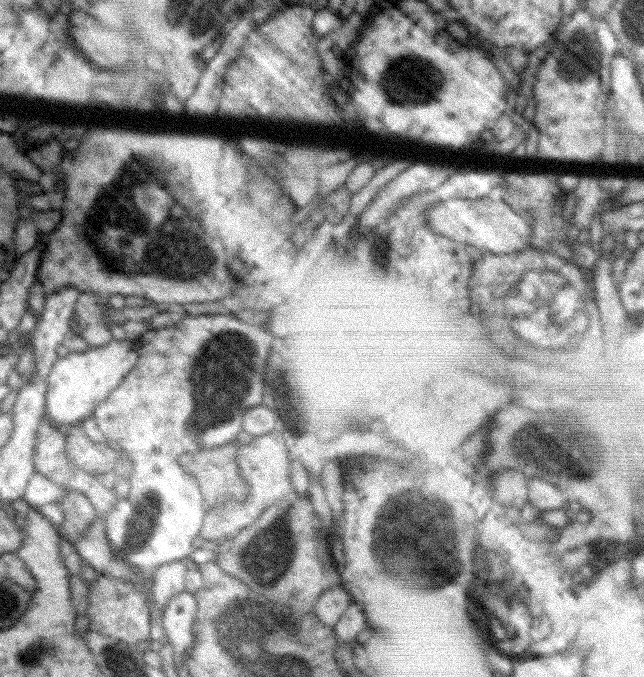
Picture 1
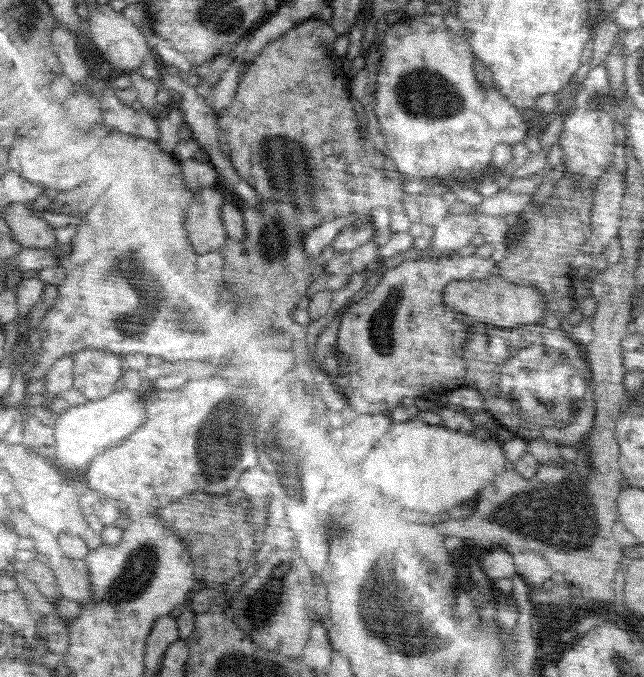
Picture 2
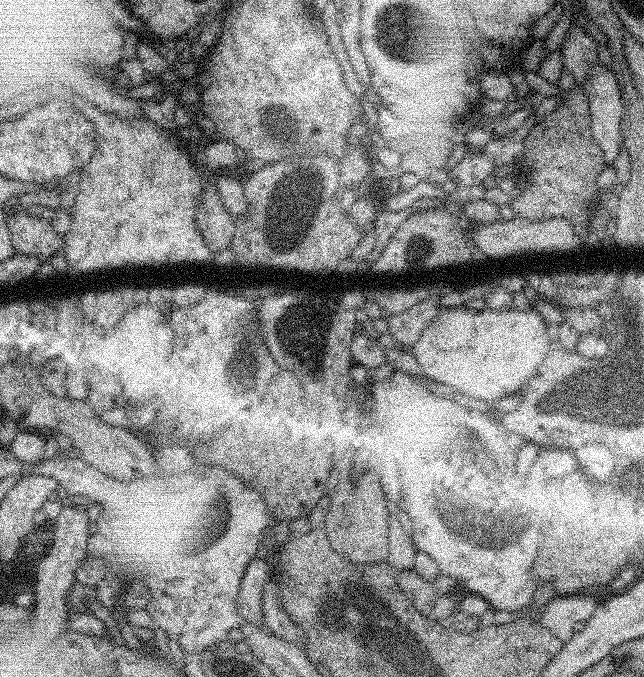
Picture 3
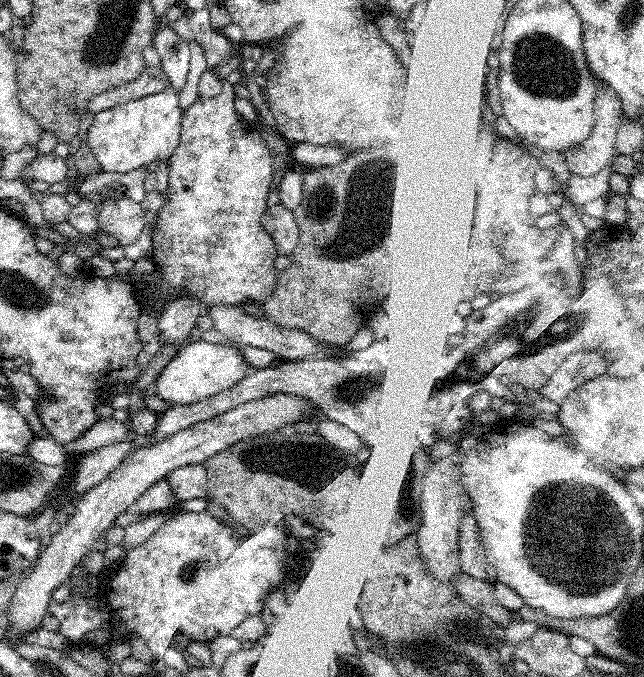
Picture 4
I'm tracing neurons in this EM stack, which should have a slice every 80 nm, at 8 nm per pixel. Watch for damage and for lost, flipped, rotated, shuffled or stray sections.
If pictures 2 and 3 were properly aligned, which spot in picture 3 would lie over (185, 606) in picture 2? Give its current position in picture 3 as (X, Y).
(268, 540)

